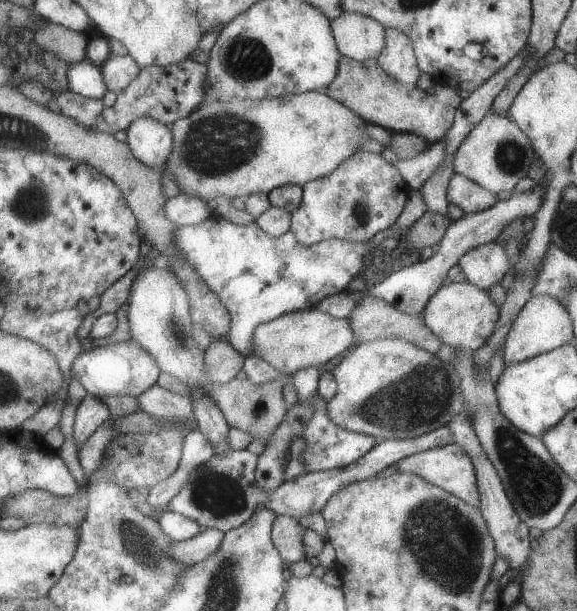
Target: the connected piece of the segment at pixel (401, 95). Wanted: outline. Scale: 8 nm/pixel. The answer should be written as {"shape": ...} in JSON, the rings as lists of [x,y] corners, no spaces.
{"shape":[[[340,56],[339,69],[325,92],[334,100],[355,111],[368,124],[380,125],[391,133],[408,133],[424,137],[429,143],[440,142],[453,125],[454,115],[463,100],[461,92],[447,84],[436,83],[433,95],[419,86],[397,81],[379,65],[377,57],[357,61]]]}

